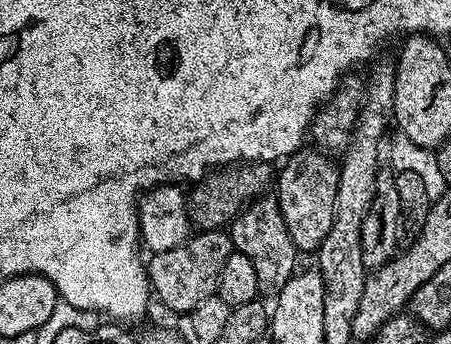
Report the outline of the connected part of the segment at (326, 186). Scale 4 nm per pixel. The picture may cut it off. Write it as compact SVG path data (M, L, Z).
M312 147L301 148L287 158L283 165L284 170L278 173L279 181L281 177L278 200L282 219L286 223L286 231L290 231L294 247L301 254L311 254L319 248L334 222L340 171L331 156Z

